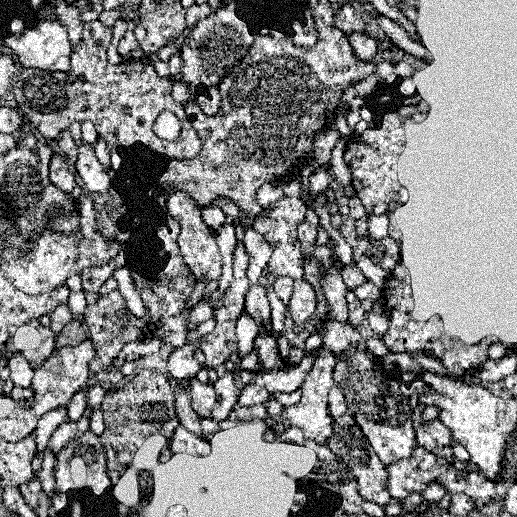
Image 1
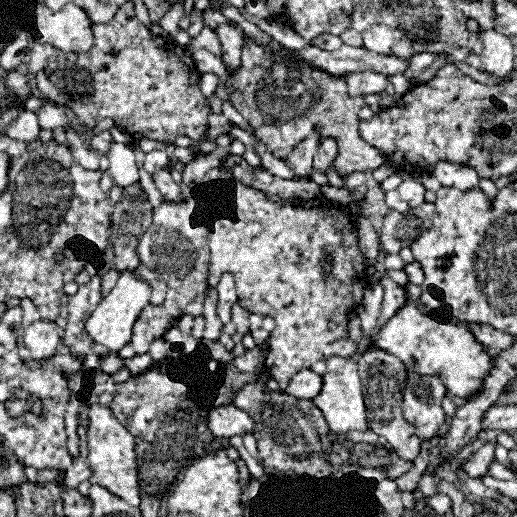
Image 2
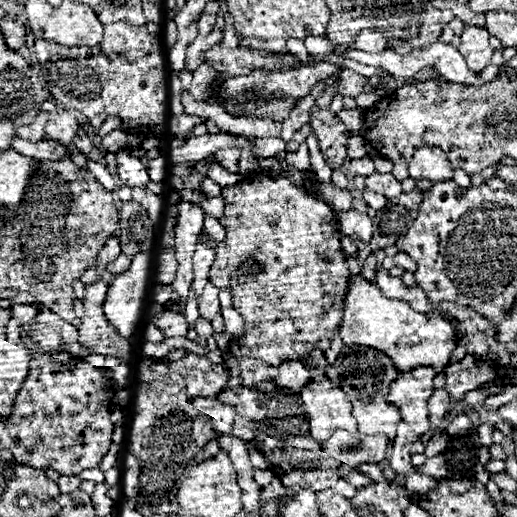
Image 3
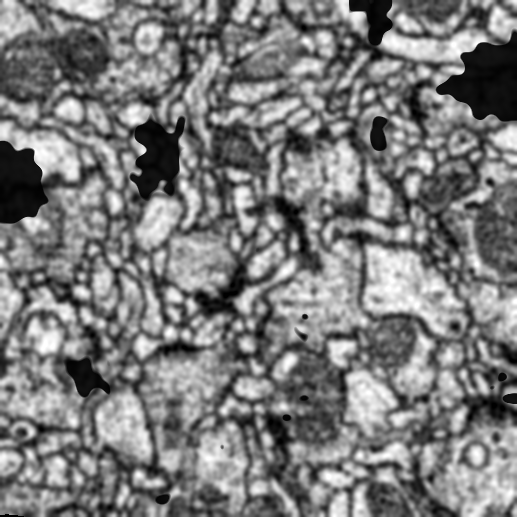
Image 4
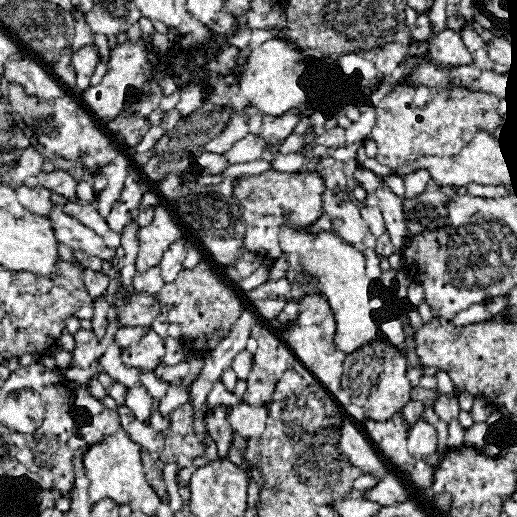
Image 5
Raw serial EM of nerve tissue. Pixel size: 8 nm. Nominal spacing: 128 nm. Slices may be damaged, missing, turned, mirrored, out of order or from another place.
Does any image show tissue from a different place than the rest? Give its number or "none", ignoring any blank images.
none

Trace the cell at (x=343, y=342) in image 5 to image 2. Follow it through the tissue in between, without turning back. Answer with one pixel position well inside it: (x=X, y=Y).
(x=425, y=343)

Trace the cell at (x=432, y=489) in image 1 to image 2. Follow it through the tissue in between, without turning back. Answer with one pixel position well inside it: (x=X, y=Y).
(x=499, y=417)

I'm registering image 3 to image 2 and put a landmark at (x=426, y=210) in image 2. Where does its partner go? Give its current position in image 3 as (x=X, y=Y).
(x=402, y=204)

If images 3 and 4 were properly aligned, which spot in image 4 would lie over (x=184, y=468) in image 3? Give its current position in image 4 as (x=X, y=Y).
(x=191, y=435)

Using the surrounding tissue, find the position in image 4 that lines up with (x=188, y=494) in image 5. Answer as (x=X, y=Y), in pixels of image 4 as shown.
(x=192, y=450)

